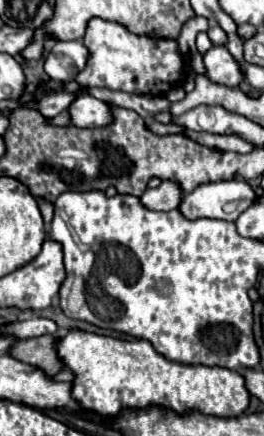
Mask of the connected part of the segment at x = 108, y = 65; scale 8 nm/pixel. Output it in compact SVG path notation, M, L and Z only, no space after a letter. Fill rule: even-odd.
M93 17L87 23L87 31L83 37L83 45L89 51L89 59L85 69L75 77L77 83L89 85L89 87L107 87L111 91L125 91L133 95L167 95L171 89L181 87L187 75L183 55L179 51L179 45L175 39L163 39L157 35L137 35L131 33L125 25L117 21L105 21L99 17Z

